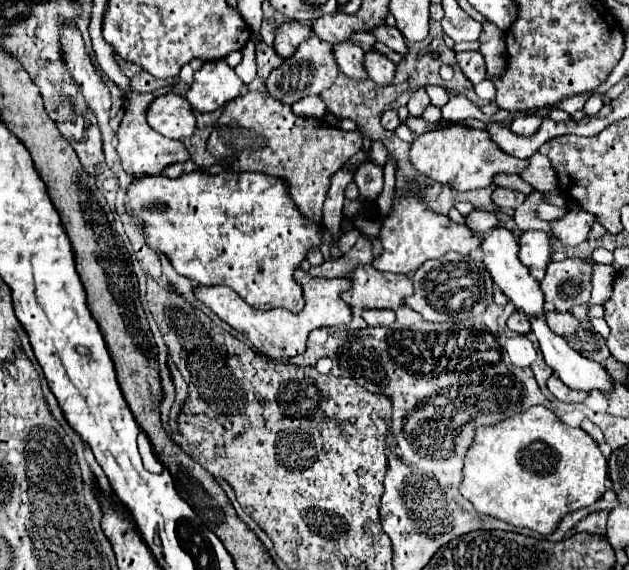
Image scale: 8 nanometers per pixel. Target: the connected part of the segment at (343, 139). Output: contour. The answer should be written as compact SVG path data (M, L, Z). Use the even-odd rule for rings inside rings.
M248 91L232 99L208 139L208 151L218 159L234 157L234 171L260 171L282 177L292 187L292 199L300 211L314 219L322 219L322 203L328 191L330 175L346 165L346 161L362 149L362 135L358 131L344 131L328 125L324 119L298 117L290 105L270 99L260 91Z

